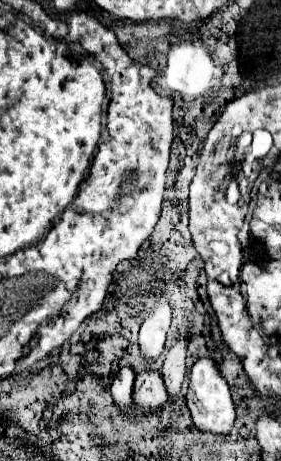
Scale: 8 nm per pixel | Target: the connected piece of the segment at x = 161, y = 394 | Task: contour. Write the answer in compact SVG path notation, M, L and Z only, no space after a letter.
M145 369L135 377L133 401L139 413L149 413L159 409L167 401L167 387L163 383L163 375L153 369Z

